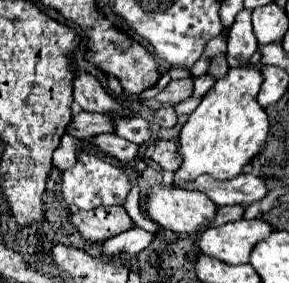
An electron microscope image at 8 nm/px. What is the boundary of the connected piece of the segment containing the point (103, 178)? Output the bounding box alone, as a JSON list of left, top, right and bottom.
[59,151,131,209]

